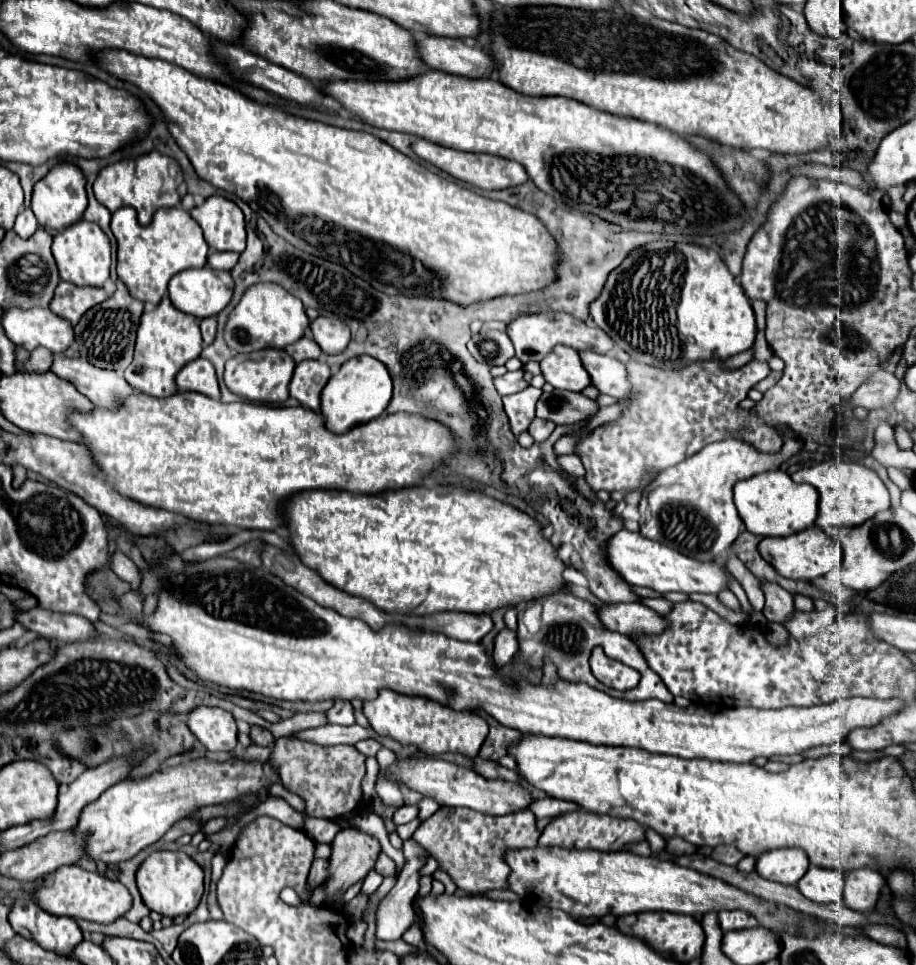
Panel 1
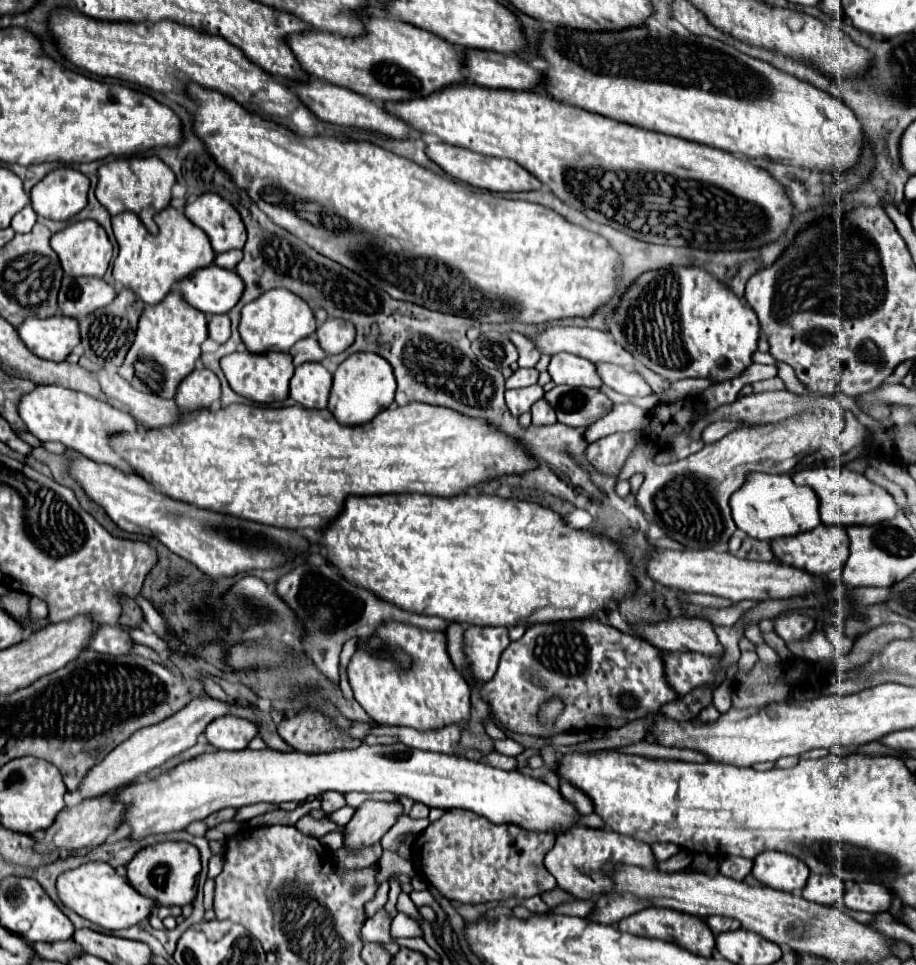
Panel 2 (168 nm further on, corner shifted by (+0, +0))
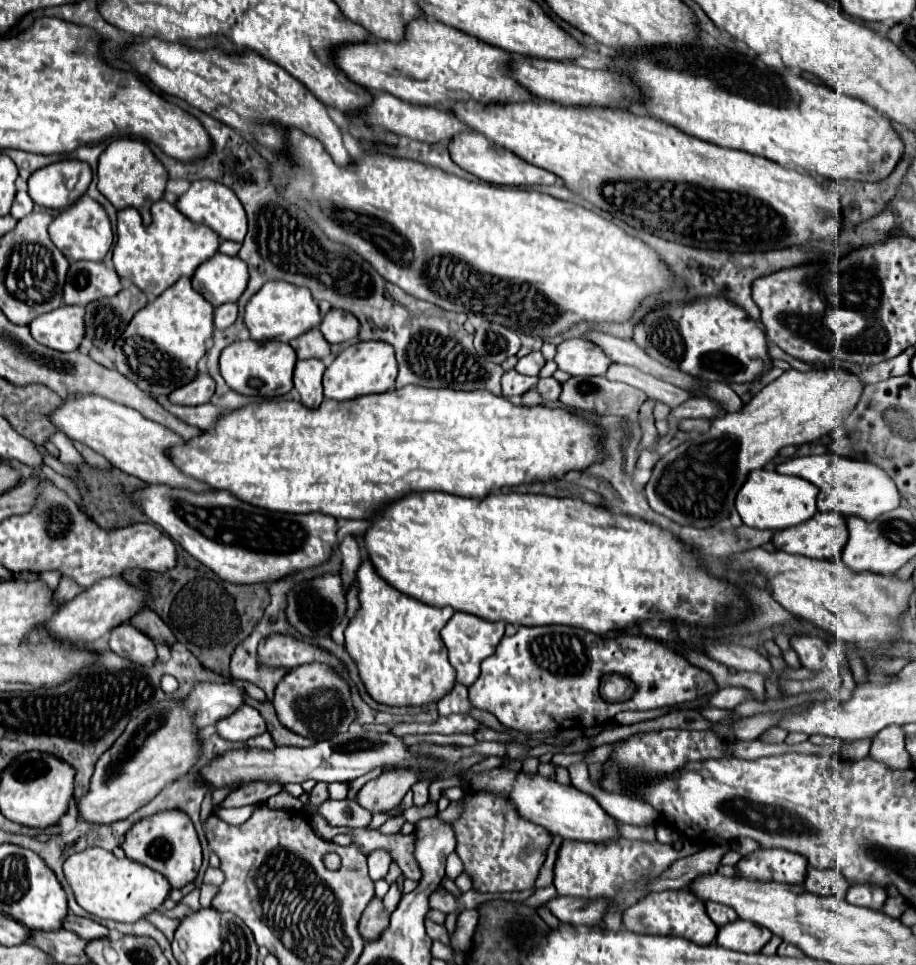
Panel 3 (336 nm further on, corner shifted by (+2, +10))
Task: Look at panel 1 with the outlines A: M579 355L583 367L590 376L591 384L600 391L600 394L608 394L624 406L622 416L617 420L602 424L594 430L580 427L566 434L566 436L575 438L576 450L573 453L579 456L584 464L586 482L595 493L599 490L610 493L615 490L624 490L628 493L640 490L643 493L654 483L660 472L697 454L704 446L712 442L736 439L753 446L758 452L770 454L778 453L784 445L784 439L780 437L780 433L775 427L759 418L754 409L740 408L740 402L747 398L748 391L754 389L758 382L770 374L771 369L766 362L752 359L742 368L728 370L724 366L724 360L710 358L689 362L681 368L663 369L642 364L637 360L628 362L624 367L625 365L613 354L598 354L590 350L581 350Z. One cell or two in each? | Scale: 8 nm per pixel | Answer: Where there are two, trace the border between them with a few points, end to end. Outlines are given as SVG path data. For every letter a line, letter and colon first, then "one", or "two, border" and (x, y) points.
A: two, border (625, 367), (626, 379), (630, 389), (627, 395), (618, 400)

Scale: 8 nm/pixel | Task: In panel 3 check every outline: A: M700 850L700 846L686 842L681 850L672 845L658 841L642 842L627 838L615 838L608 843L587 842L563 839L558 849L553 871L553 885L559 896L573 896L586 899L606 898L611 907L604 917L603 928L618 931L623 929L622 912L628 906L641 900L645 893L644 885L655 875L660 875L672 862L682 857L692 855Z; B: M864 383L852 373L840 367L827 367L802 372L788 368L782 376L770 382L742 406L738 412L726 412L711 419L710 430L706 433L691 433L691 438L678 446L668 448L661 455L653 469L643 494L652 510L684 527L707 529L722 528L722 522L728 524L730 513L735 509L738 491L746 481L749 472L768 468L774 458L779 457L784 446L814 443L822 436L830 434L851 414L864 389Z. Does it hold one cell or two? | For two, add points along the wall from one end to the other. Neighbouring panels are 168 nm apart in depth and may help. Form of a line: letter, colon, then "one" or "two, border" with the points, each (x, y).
A: one
B: one

